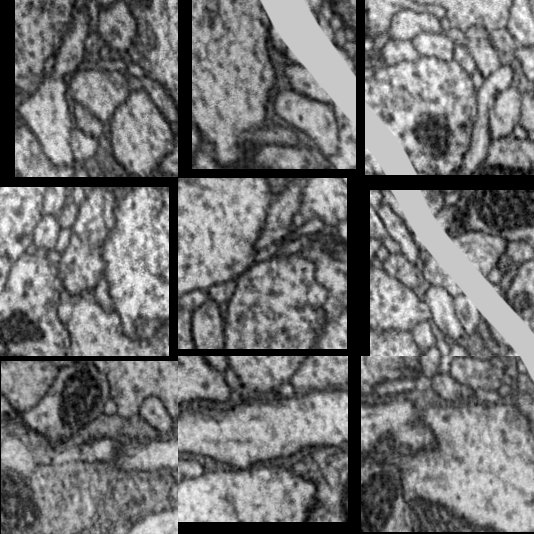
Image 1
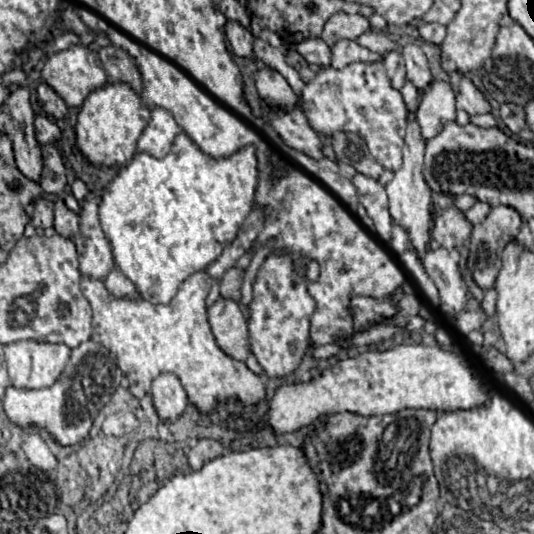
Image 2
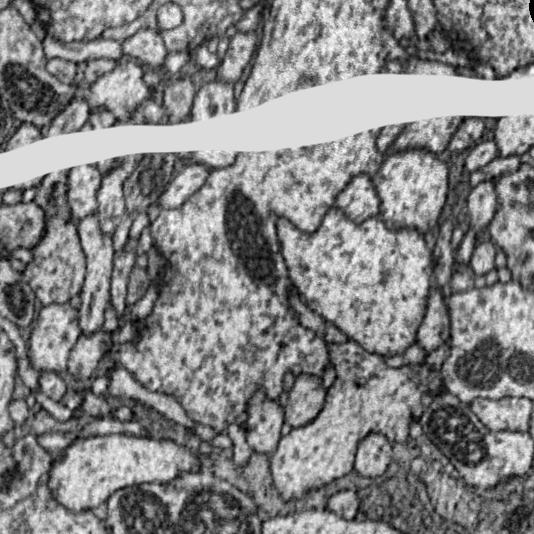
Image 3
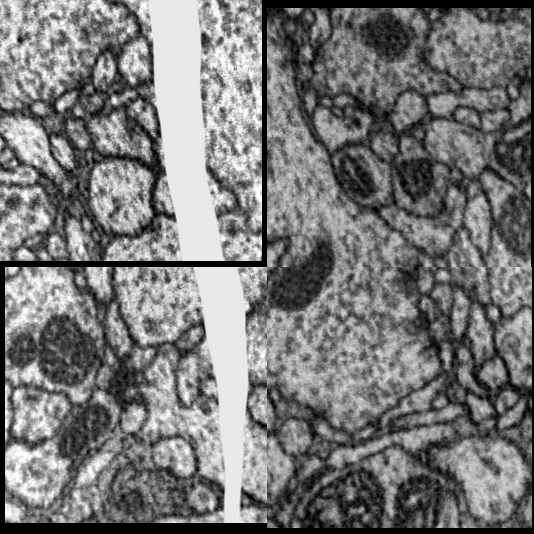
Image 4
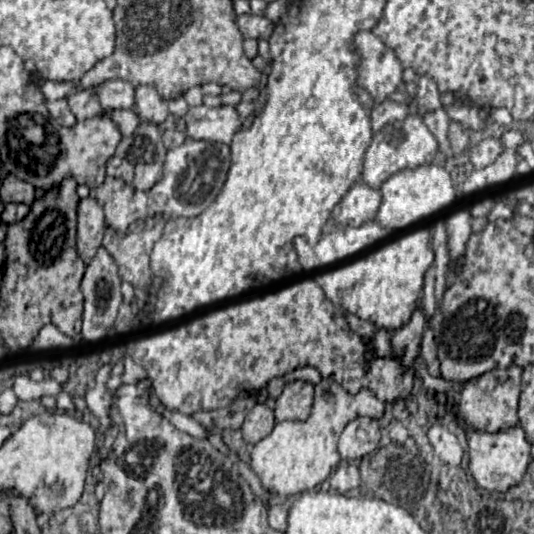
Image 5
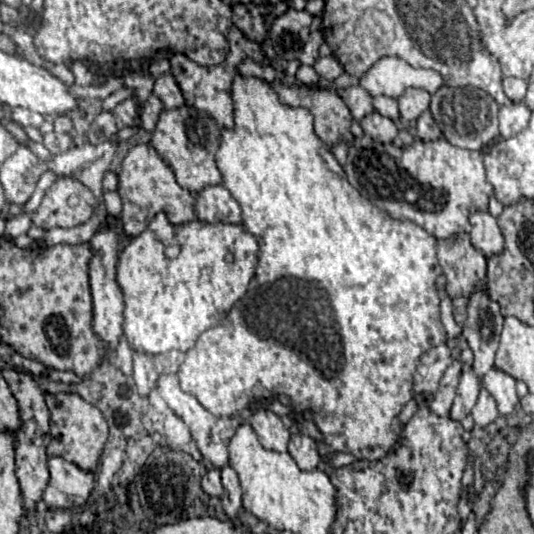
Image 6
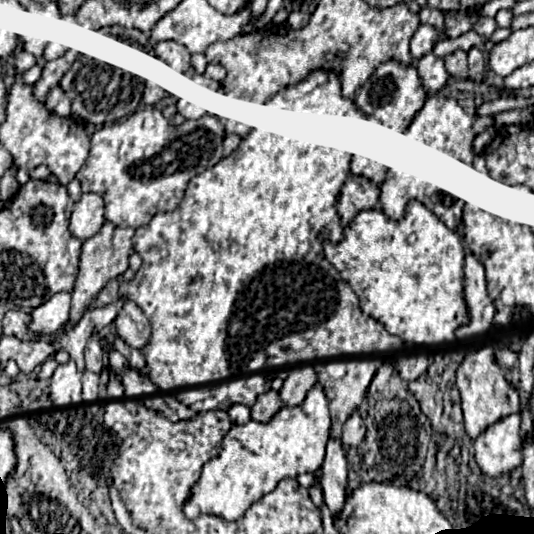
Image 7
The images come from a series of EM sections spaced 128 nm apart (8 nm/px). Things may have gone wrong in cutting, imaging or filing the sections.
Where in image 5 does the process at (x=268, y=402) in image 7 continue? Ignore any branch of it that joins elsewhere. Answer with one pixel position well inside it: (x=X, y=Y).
(x=260, y=422)

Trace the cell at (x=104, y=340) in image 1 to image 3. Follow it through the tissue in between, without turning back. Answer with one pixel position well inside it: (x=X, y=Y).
(x=372, y=398)

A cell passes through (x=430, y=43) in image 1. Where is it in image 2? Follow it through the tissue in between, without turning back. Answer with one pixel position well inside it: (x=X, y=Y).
(x=376, y=42)

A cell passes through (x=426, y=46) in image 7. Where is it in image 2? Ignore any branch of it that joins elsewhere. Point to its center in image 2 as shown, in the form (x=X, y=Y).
(x=121, y=68)

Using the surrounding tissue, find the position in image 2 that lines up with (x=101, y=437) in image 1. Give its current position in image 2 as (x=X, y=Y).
(x=116, y=410)

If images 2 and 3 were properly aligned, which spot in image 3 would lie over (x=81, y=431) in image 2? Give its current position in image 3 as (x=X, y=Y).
(x=461, y=464)

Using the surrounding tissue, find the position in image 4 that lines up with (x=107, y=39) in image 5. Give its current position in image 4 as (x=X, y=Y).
(x=441, y=55)

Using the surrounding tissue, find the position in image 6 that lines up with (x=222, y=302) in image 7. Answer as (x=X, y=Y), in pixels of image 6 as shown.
(x=349, y=326)

